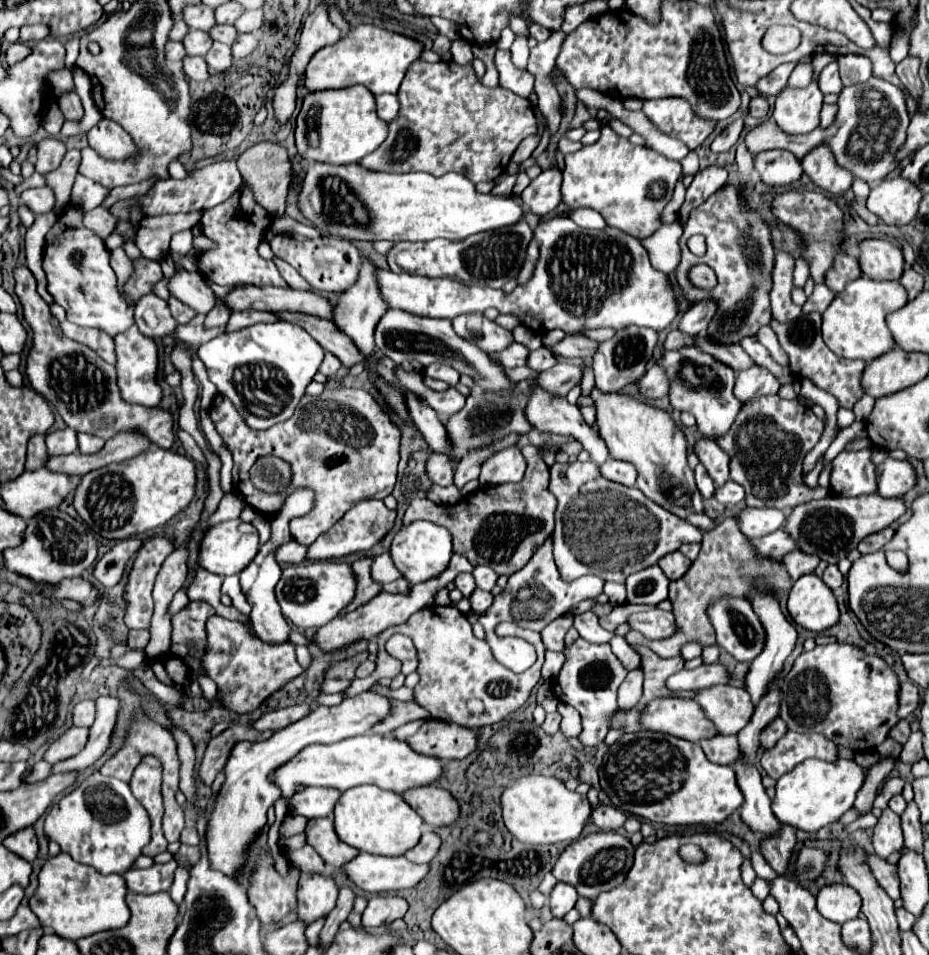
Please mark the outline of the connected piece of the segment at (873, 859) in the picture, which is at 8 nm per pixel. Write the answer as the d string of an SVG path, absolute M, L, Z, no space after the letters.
M867 854L867 862L877 878L877 882L885 888L885 892L889 894L889 898L897 900L899 898L899 874L897 874L897 866L889 864L887 860L877 858L875 854Z

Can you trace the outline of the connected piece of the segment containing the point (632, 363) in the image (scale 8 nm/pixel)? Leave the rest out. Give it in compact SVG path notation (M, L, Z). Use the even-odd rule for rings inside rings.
M627 326L627 328L617 330L617 334L611 340L601 342L597 354L593 356L595 386L603 394L611 394L611 392L623 390L627 384L639 380L645 374L645 364L649 364L655 344L657 344L657 332L655 330L639 328L639 326Z

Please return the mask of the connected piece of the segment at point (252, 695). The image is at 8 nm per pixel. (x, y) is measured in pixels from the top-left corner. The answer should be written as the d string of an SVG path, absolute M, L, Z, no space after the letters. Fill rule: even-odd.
M211 616L207 620L207 646L209 650L201 656L203 666L217 686L231 688L231 694L225 694L225 702L221 704L239 714L253 712L267 696L303 672L295 660L293 644L279 644L273 648L251 636L241 622L231 622L223 616Z

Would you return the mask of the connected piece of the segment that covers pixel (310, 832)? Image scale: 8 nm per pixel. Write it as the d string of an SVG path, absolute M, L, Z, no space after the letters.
M317 818L317 820L309 820L307 828L307 844L315 848L315 852L323 858L325 864L329 866L343 866L349 860L353 860L359 852L351 846L347 846L345 842L341 842L333 830L333 820L331 818Z

